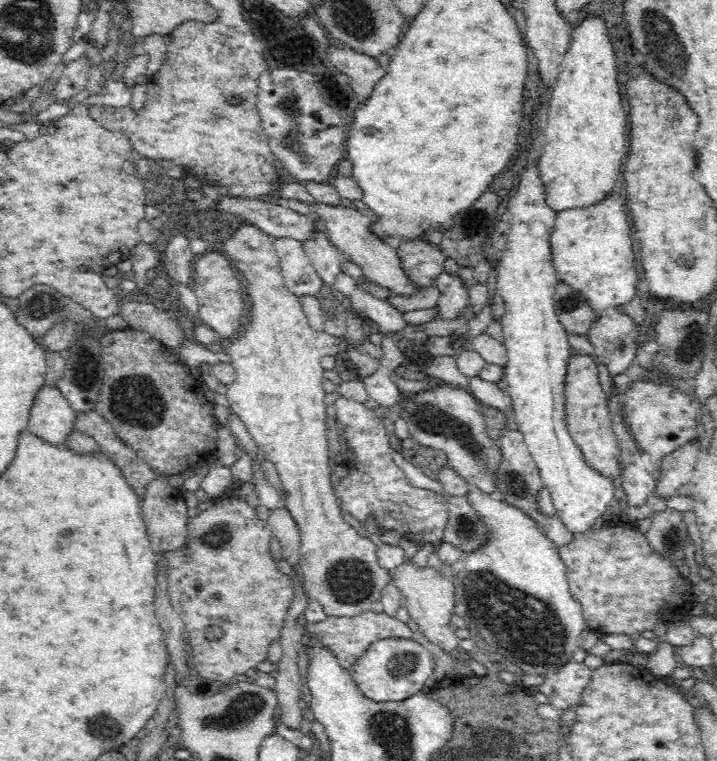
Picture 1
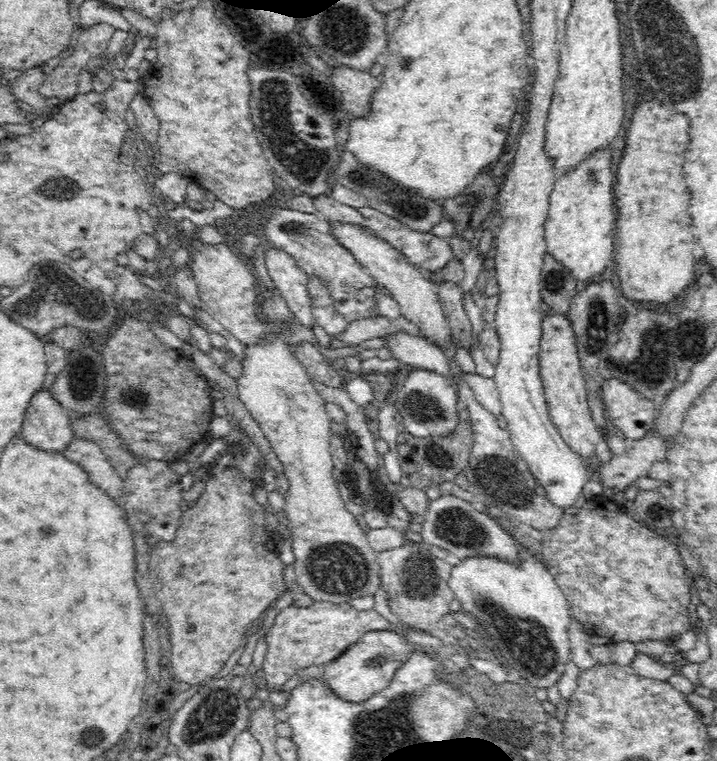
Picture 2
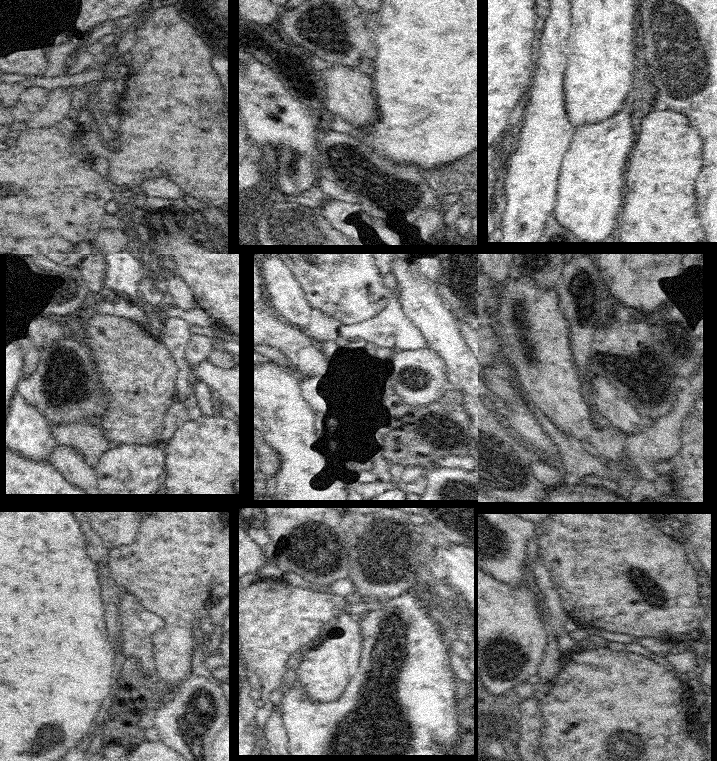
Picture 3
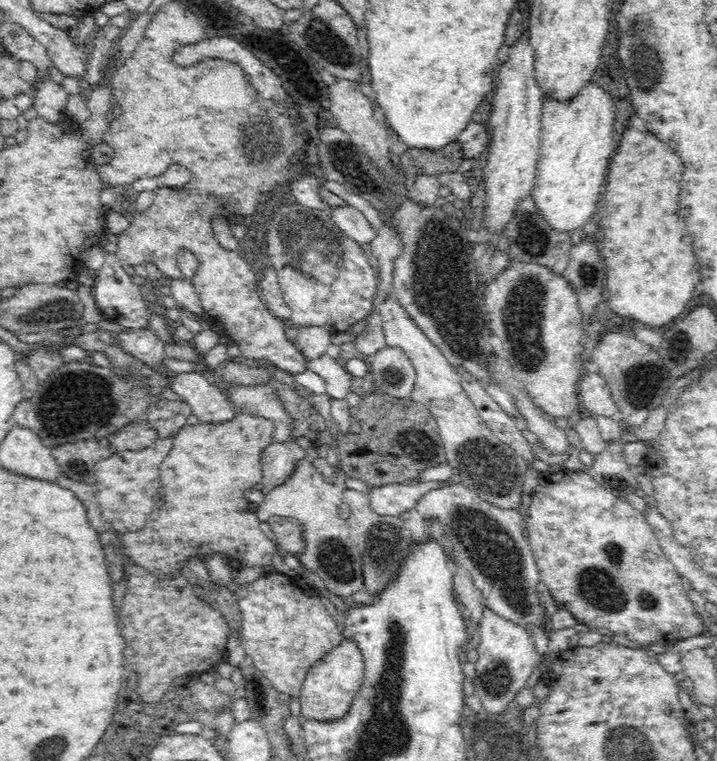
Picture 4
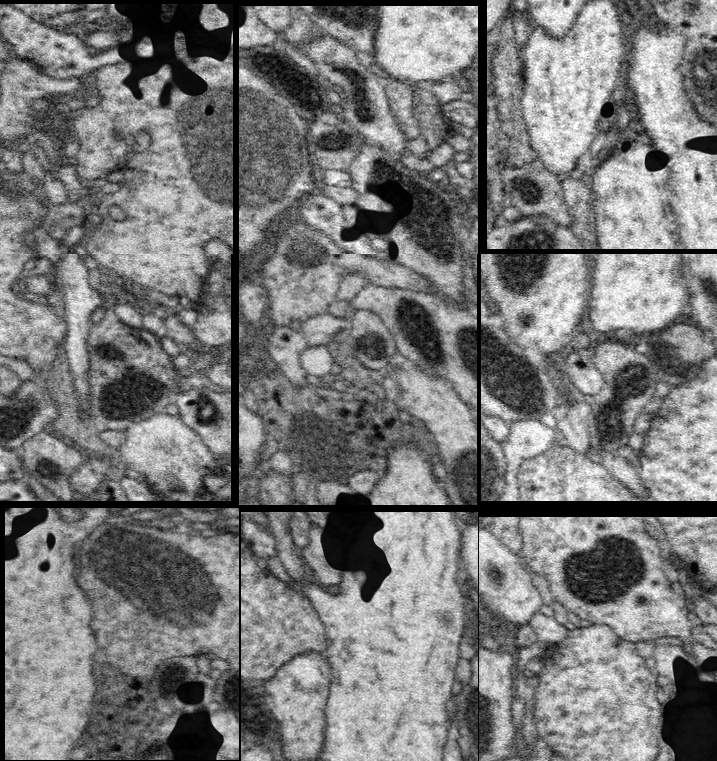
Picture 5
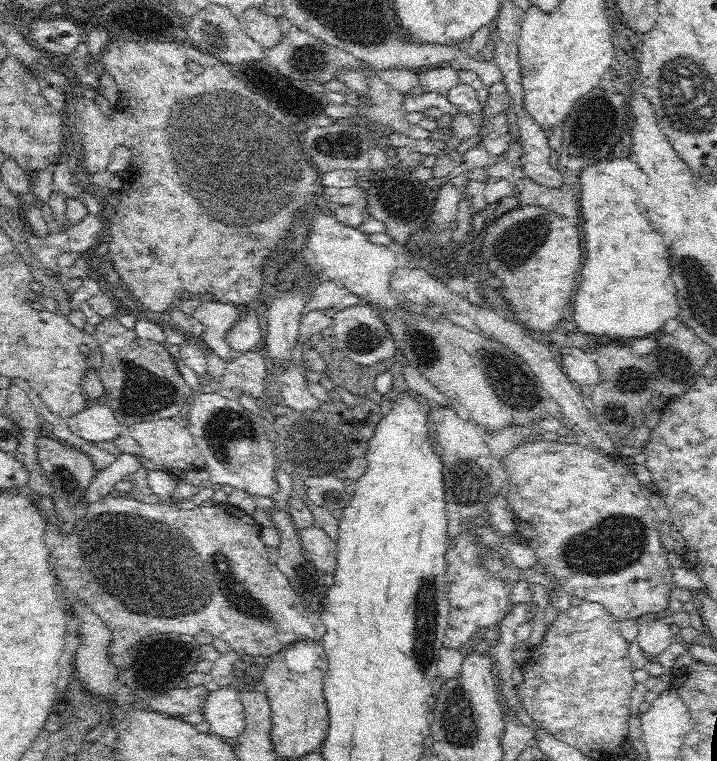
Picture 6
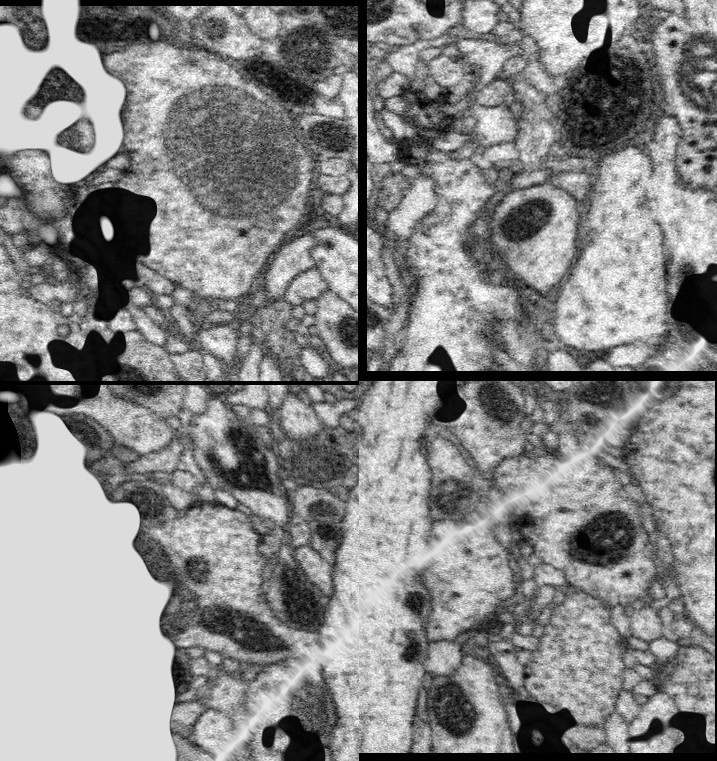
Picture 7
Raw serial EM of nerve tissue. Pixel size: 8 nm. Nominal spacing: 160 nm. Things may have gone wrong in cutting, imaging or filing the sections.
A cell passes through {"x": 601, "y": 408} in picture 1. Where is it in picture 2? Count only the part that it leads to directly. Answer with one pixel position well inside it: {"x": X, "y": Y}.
{"x": 558, "y": 356}

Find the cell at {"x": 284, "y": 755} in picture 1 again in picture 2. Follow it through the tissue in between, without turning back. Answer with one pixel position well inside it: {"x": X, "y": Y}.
{"x": 245, "y": 754}

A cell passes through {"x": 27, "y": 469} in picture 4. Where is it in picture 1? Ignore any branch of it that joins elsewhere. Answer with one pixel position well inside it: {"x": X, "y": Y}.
{"x": 52, "y": 420}

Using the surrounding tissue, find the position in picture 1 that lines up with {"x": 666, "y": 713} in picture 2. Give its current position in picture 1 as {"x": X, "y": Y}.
{"x": 658, "y": 701}

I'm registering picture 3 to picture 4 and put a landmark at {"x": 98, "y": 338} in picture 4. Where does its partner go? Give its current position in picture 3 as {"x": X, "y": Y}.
{"x": 88, "y": 313}

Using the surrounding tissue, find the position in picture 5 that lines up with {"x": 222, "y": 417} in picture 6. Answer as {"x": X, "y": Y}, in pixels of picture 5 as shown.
{"x": 210, "y": 406}

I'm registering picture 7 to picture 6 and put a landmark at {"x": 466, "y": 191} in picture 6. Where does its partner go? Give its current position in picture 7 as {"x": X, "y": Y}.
{"x": 466, "y": 182}

